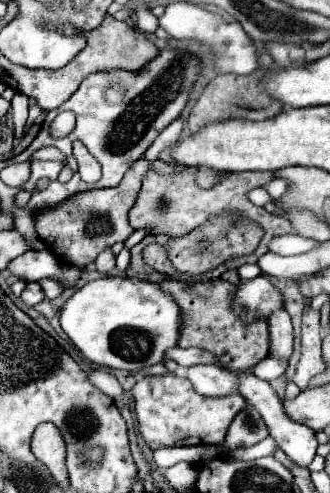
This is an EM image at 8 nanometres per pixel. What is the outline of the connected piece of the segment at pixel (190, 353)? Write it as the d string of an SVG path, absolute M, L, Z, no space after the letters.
M172 348L168 354L166 354L166 358L170 358L170 360L176 360L180 366L196 366L196 364L218 364L220 368L224 368L222 364L220 364L220 360L212 354L212 352L208 352L208 350L200 350L200 348Z

